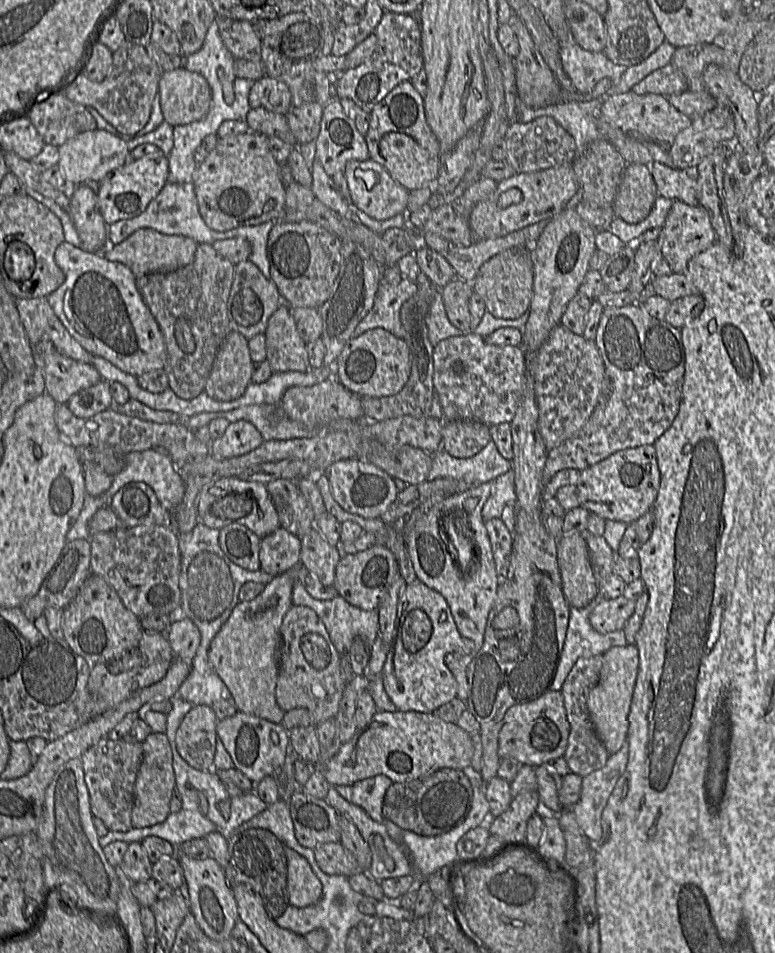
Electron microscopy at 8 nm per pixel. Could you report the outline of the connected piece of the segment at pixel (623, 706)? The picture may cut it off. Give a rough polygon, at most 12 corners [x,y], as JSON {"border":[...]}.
{"border":[[635,644],[614,646],[587,699],[608,754],[627,737]]}

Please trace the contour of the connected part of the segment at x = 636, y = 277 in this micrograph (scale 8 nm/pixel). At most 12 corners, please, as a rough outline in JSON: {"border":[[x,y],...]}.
{"border":[[657,240],[640,244],[627,290],[641,293],[661,255]]}

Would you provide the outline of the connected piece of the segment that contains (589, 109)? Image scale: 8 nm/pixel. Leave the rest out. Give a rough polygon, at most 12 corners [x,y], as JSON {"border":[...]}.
{"border":[[603,96],[545,108],[523,105],[517,121],[553,118],[577,153],[604,138],[595,125]]}

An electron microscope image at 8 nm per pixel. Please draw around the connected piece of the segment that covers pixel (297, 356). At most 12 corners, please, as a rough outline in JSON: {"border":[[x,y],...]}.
{"border":[[282,302],[265,331],[274,372],[311,368],[292,307]]}

